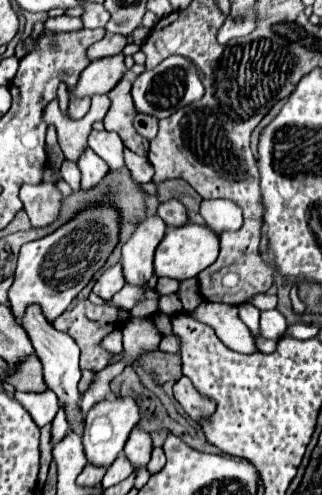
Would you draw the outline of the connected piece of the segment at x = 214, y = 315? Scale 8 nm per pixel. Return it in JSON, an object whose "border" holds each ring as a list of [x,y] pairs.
{"border":[[[201,302],[201,306],[191,312],[193,318],[197,318],[203,324],[209,324],[215,332],[217,338],[227,346],[233,348],[235,352],[241,354],[253,354],[253,336],[249,328],[241,322],[237,314],[237,306],[231,304],[207,304]]]}

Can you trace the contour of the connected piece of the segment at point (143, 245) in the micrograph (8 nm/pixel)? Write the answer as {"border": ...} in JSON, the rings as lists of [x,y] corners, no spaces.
{"border":[[[155,214],[139,222],[131,238],[123,244],[123,274],[127,284],[145,286],[153,272],[153,254],[165,236],[165,222]]]}

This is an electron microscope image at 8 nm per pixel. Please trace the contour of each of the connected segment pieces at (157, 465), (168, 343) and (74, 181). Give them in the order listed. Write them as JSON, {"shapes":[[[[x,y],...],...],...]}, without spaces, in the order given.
{"shapes":[[[[155,448],[155,450],[153,450],[153,456],[151,456],[149,464],[147,464],[147,470],[149,470],[151,474],[155,474],[155,472],[161,472],[163,466],[165,466],[165,454],[163,454],[163,448]]],[[[175,334],[163,336],[159,350],[167,352],[167,354],[179,354],[179,352],[181,352],[181,342],[179,342],[179,336],[175,336]]],[[[65,160],[63,164],[61,164],[61,170],[59,170],[59,174],[61,174],[61,178],[73,188],[73,190],[79,190],[79,182],[81,182],[81,172],[79,172],[79,168],[77,168],[77,164],[73,164],[73,162],[69,162],[69,160]]]]}

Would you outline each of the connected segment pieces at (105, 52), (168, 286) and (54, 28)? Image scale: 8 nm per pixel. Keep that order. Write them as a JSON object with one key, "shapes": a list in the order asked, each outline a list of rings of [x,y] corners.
{"shapes":[[[[105,34],[103,40],[99,40],[97,44],[93,44],[89,48],[89,58],[91,60],[99,60],[105,56],[115,56],[119,54],[127,44],[127,38],[121,34]]],[[[160,277],[156,285],[156,291],[160,295],[174,294],[178,291],[179,284],[177,280]]],[[[57,16],[45,22],[45,28],[51,32],[71,32],[77,30],[77,26],[83,26],[81,18],[71,18],[71,16]]]]}

